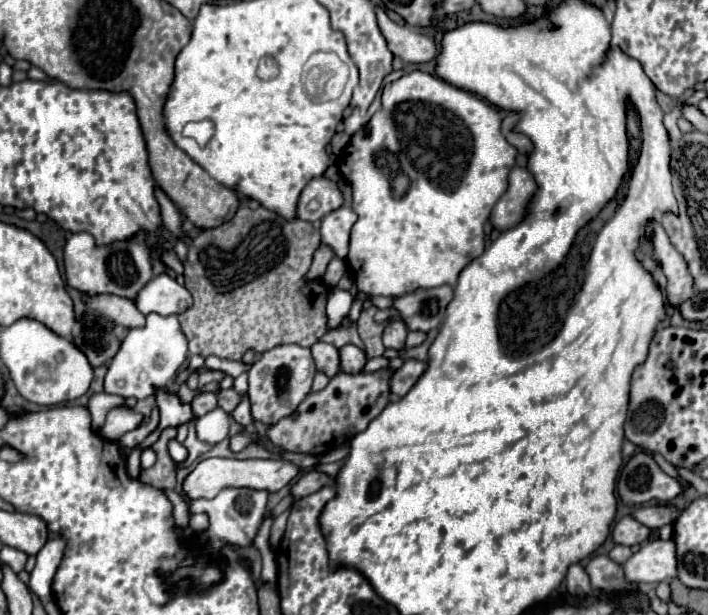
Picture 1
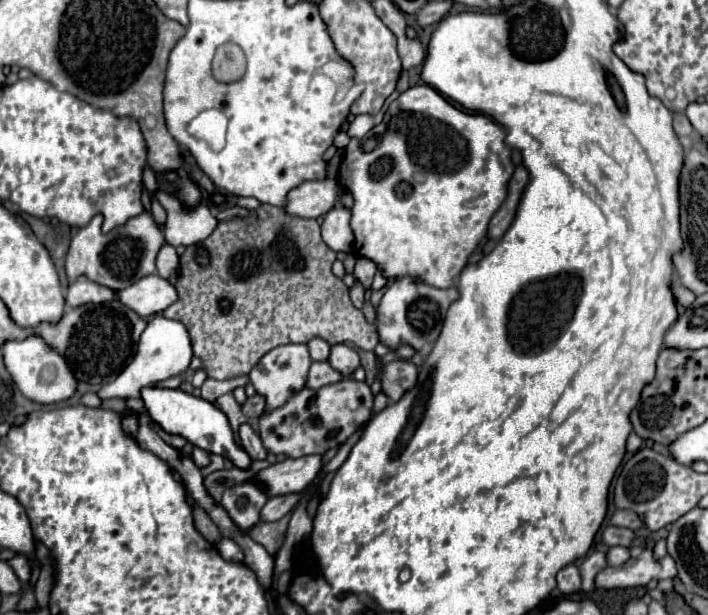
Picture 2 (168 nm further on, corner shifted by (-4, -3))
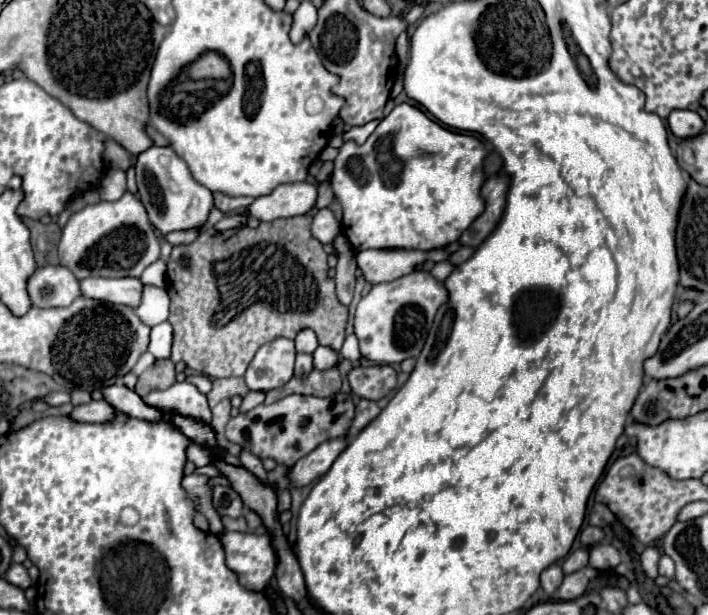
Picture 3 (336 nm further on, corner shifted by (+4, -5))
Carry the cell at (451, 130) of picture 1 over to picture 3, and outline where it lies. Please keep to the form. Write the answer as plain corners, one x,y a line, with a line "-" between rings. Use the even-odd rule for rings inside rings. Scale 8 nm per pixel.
409,102
397,104
367,138
365,144
345,142
335,158
331,188
343,208
343,234
355,252
371,248
391,250
437,250
451,242
471,226
475,216
483,212
479,188
485,182
483,162
487,148
475,134
457,132
429,118
419,106

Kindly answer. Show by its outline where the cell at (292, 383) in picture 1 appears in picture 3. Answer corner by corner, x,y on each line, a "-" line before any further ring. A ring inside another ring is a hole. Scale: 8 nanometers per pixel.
277,338
263,344
251,360
245,382
249,390
269,392
285,386
293,378
295,366
295,344
289,338

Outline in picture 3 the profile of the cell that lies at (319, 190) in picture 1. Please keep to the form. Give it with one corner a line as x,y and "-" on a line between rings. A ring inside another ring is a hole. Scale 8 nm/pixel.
309,182
281,184
269,196
255,198
247,214
257,220
271,222
277,218
303,216
313,210
315,202
317,202
317,186

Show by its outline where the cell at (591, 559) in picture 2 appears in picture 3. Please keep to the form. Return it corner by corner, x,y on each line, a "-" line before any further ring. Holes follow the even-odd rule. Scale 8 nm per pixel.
575,550
575,552
571,552
567,558
565,558
565,562
563,562
563,572
565,574
571,574
571,572
577,572
579,568
585,568
587,566
587,560
589,560
589,552
587,550

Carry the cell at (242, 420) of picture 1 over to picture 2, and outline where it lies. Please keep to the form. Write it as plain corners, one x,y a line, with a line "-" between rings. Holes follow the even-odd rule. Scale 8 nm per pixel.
243,424
243,426
239,428
239,438
241,438
243,450
245,450
253,460
265,460
265,458
267,458
267,450
263,448
263,444
259,442
259,436
255,436
255,432
251,430
249,424

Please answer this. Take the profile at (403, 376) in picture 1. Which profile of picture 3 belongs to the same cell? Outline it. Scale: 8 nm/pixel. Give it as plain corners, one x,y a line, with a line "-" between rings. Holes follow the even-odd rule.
369,366
369,368
353,368
349,372
349,384
353,392
367,400
381,400
397,386
397,372
387,366

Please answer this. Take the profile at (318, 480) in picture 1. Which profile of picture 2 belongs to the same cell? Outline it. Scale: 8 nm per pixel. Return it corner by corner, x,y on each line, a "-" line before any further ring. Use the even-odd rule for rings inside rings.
287,494
287,496
269,498
261,510
261,520
263,522
275,522
275,520
283,518
299,502
299,498
301,498
301,494

